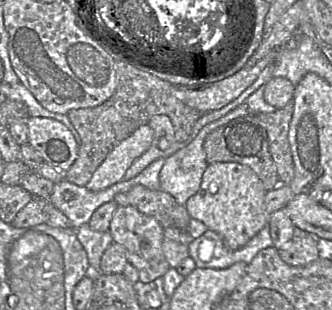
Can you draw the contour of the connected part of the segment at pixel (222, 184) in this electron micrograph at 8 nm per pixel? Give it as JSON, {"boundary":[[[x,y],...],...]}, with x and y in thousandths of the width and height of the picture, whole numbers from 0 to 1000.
{"boundary":[[[648,523],[623,532],[599,613],[554,665],[575,703],[611,716],[630,742],[660,755],[690,803],[720,806],[807,726],[816,690],[798,661],[804,619],[789,581],[753,539],[711,523]]]}

